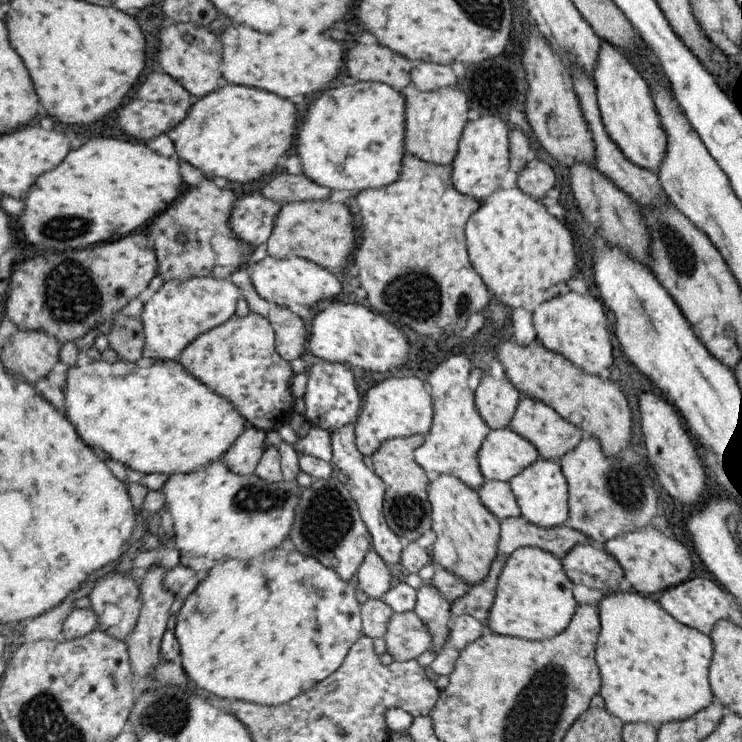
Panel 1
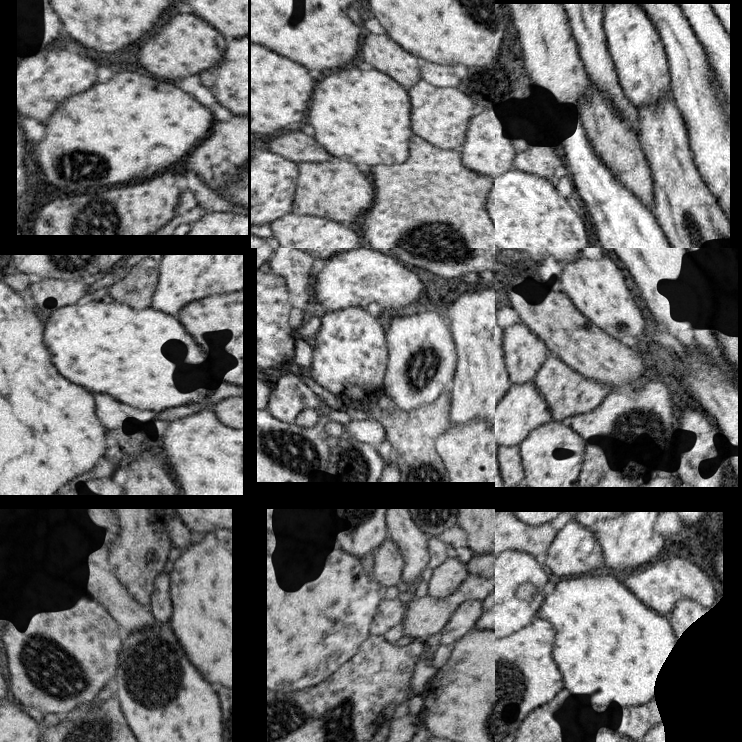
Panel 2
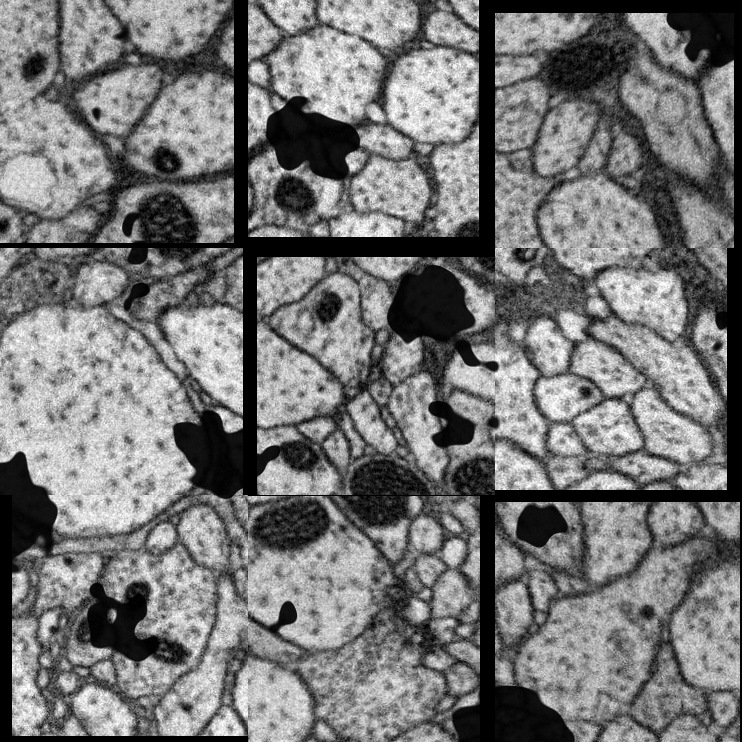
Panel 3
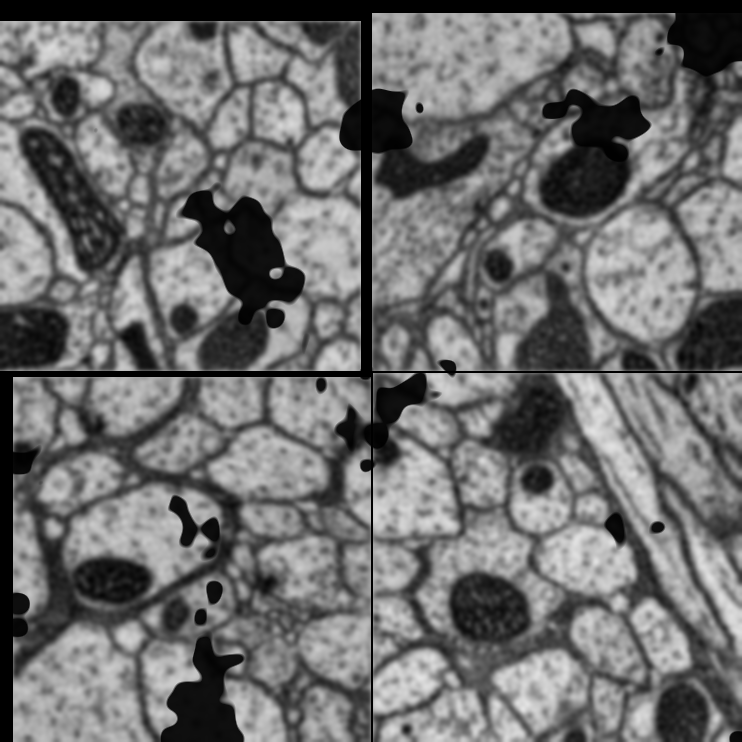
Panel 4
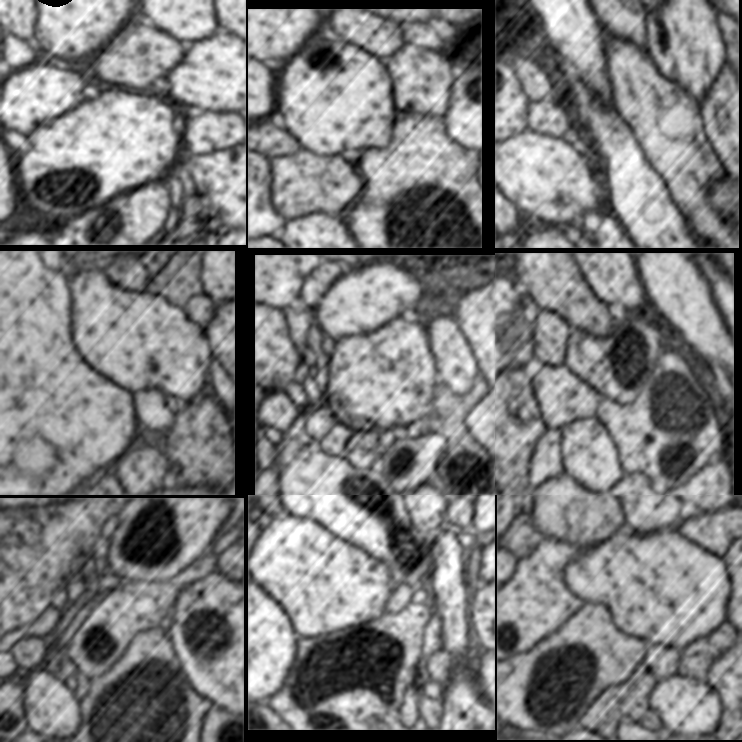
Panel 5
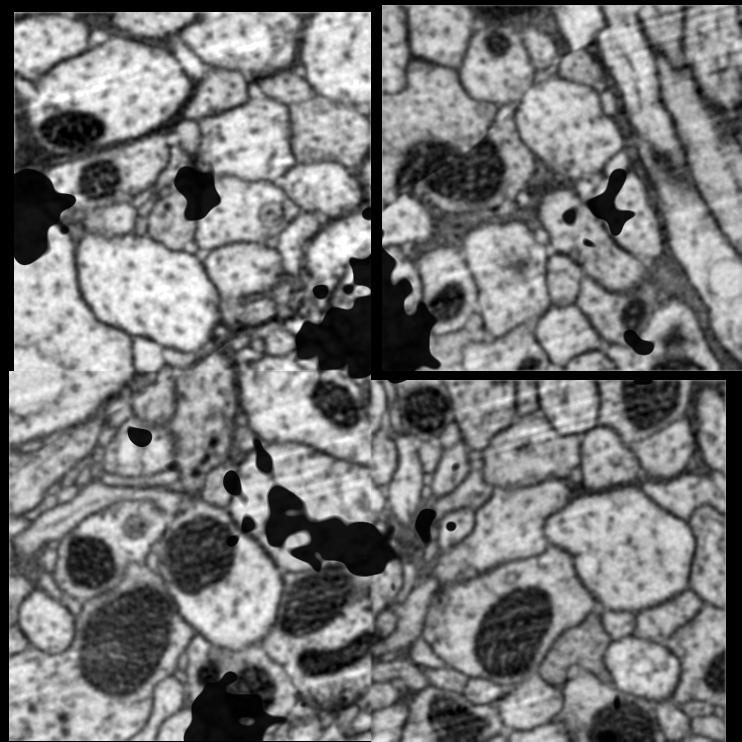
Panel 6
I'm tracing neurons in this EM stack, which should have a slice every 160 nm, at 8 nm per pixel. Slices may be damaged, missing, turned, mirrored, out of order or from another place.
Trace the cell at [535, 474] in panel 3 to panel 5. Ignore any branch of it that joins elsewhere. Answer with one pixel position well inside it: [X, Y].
[501, 422]

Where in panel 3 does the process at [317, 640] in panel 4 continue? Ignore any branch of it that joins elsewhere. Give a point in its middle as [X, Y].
[288, 277]

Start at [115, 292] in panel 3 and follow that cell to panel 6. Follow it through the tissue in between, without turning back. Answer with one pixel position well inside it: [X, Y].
[113, 220]

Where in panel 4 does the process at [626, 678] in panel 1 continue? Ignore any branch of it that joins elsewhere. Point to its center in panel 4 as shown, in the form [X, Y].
[326, 247]

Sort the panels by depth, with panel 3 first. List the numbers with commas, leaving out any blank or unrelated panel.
3, 1, 2, 6, 5, 4

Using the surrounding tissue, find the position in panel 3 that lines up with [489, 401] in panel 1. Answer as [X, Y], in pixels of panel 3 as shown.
[543, 338]

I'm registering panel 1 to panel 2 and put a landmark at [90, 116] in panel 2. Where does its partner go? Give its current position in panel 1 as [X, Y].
[50, 179]

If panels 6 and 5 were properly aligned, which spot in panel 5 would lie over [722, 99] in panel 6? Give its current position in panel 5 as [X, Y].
[706, 154]

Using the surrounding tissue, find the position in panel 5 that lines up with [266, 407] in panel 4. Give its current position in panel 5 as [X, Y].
[203, 9]

